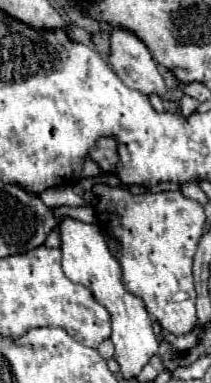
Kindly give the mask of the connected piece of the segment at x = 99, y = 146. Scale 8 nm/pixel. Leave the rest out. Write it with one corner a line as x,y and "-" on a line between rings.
100,137
88,151
88,157
104,171
114,173
118,165
118,141
114,137

